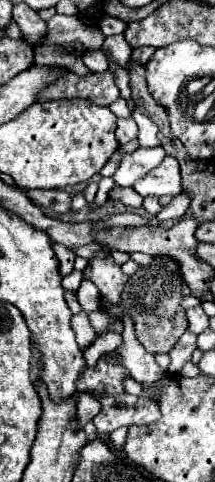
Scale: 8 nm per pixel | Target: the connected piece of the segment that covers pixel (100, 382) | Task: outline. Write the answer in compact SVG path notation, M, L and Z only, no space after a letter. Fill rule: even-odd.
M105 356L99 358L99 362L89 368L85 366L81 370L81 376L77 380L77 392L87 392L95 398L103 394L123 394L123 380L129 376L127 368L121 364L109 364Z

